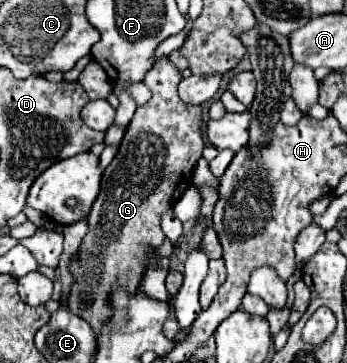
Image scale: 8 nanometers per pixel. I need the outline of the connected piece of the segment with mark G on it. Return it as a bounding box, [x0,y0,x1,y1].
[67,56,205,338]

